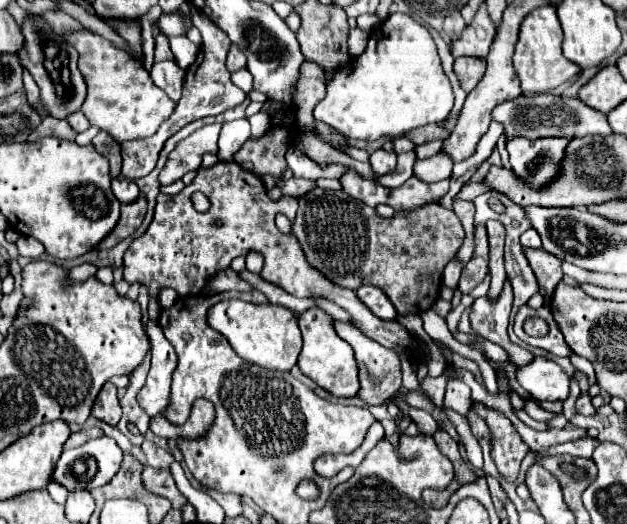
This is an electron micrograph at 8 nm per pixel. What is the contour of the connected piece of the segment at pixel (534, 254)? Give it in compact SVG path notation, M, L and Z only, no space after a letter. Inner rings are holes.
M542 248L538 250L524 250L532 272L538 278L540 284L540 294L542 296L552 296L556 284L562 280L562 270L560 270L560 260L548 252L544 252Z

